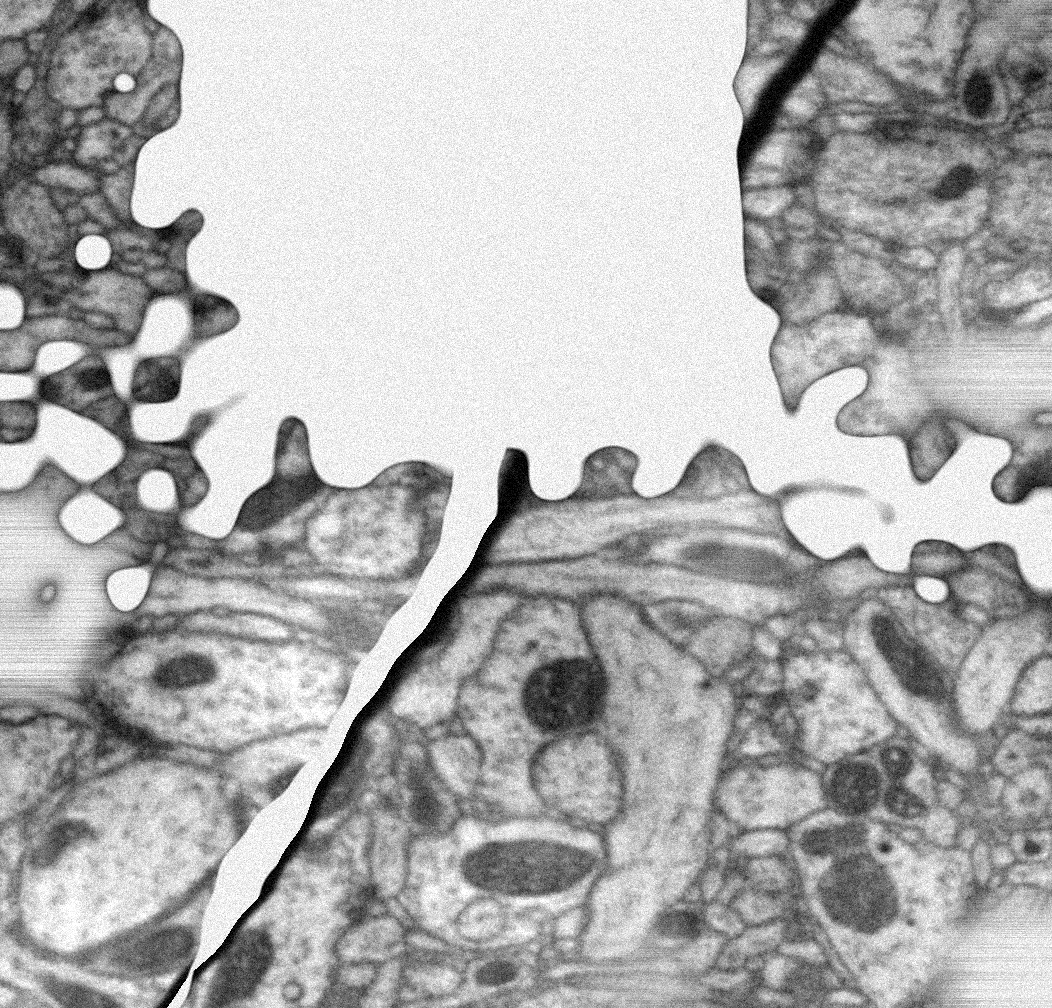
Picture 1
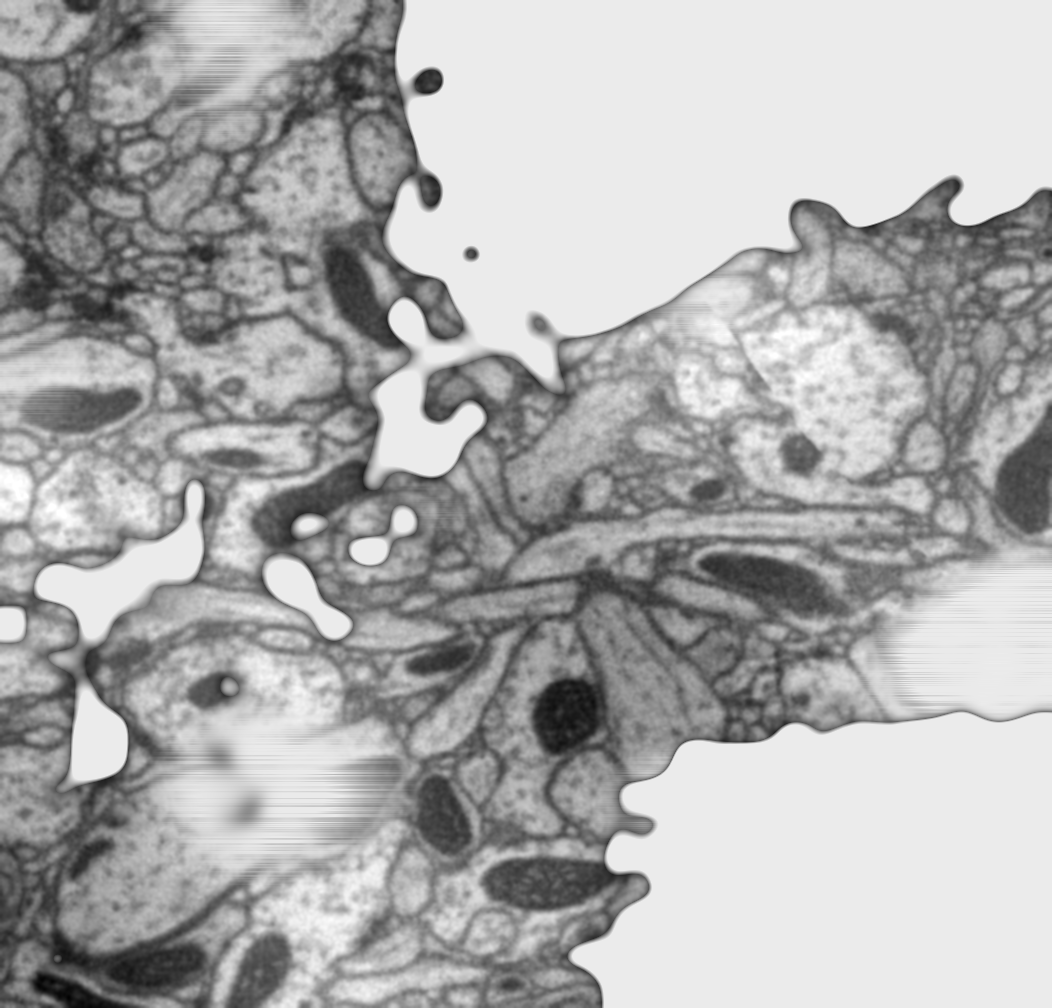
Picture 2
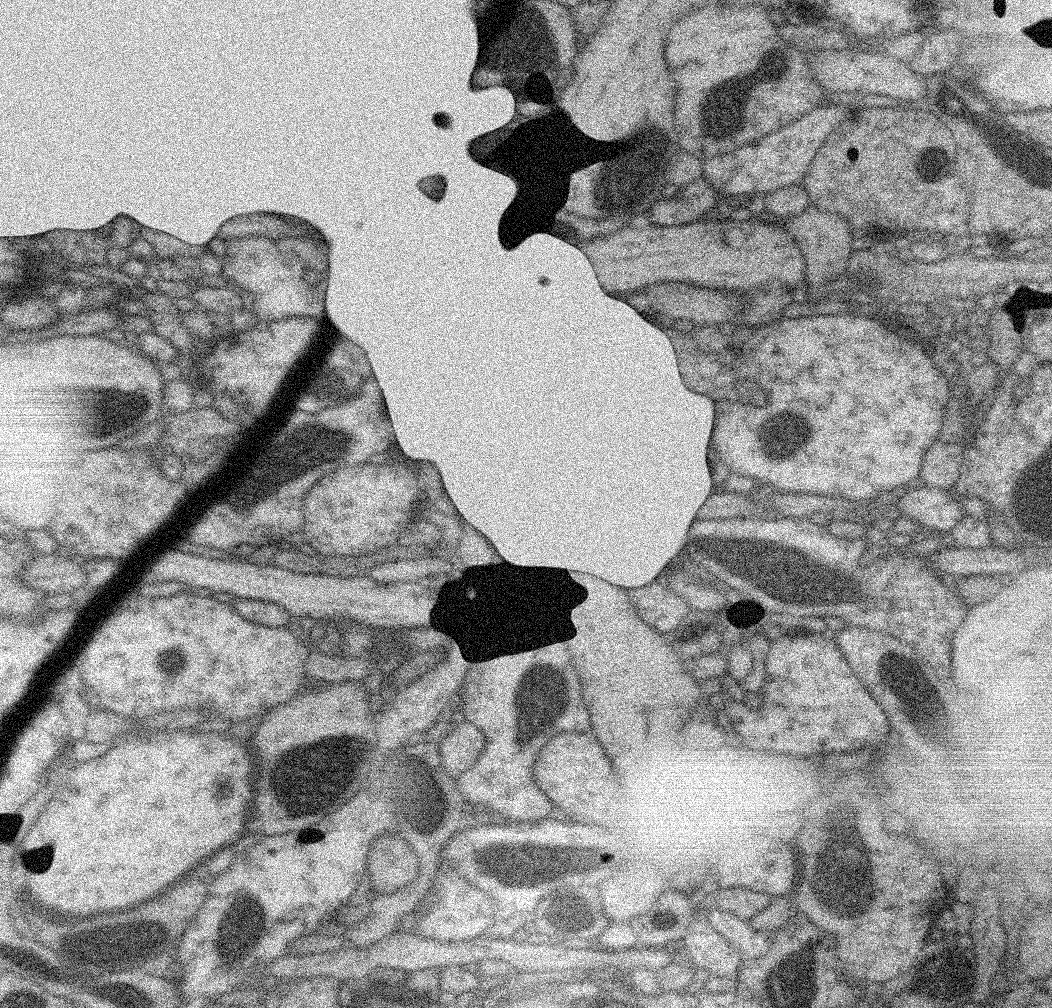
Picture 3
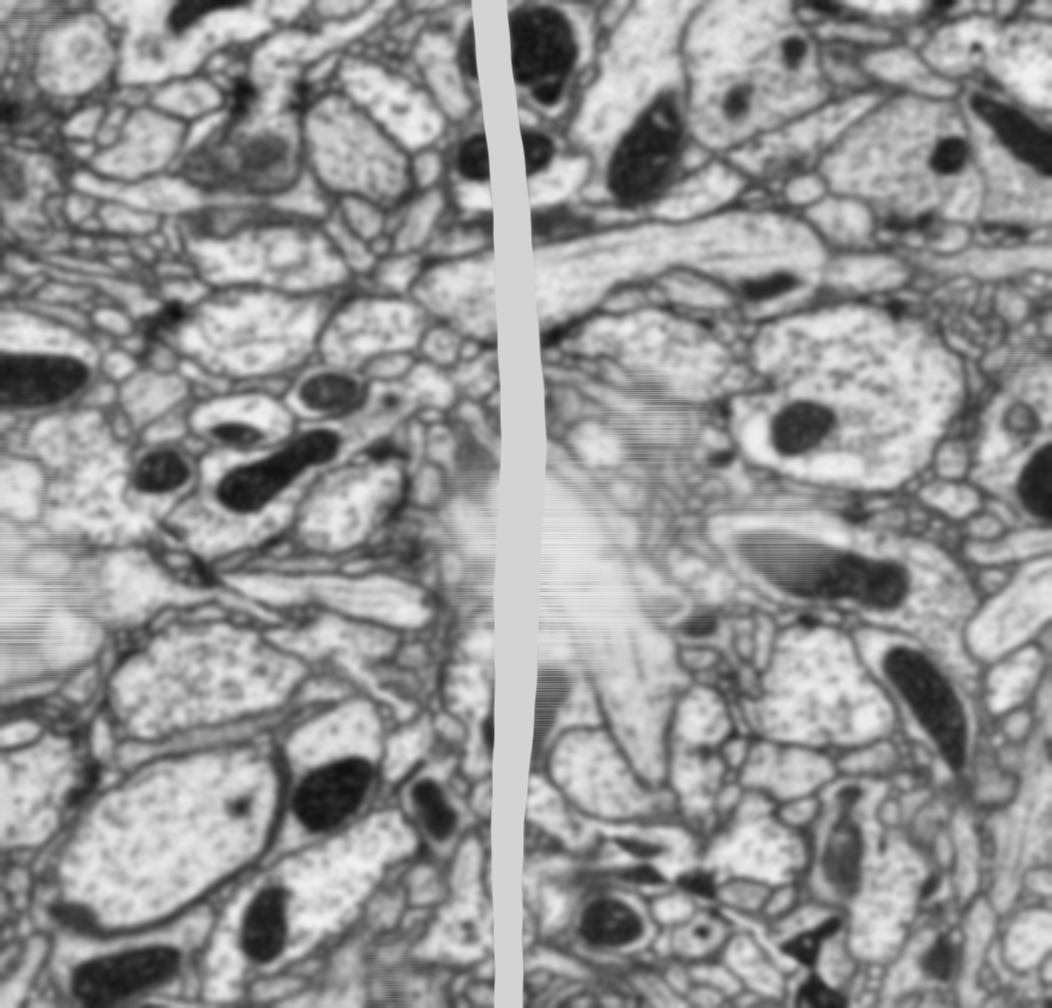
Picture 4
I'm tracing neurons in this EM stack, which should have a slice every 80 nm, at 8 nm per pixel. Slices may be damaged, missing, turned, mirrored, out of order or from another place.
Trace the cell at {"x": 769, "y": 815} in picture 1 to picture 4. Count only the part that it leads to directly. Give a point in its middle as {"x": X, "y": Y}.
{"x": 788, "y": 773}

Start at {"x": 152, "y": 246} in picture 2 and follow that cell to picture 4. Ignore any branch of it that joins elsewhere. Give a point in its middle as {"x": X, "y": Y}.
{"x": 117, "y": 219}

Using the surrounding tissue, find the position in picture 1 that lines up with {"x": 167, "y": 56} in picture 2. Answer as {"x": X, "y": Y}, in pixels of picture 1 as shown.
{"x": 132, "y": 34}

